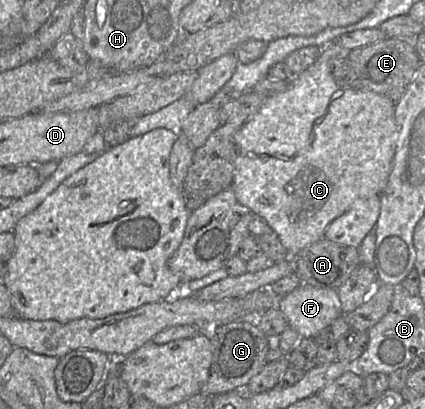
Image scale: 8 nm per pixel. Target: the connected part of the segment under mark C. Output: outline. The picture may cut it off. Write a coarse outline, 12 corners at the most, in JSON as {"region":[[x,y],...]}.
{"region":[[321,54],[235,134],[289,254],[393,166],[395,103]]}

